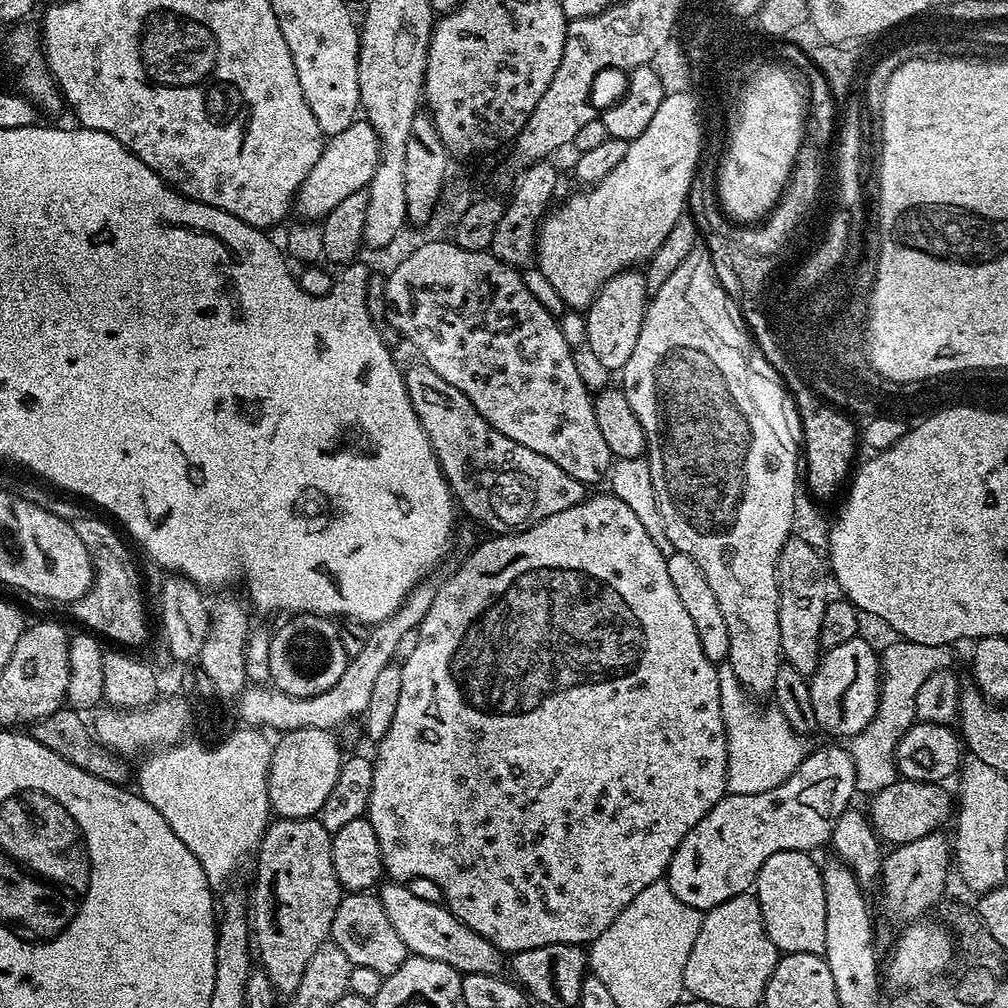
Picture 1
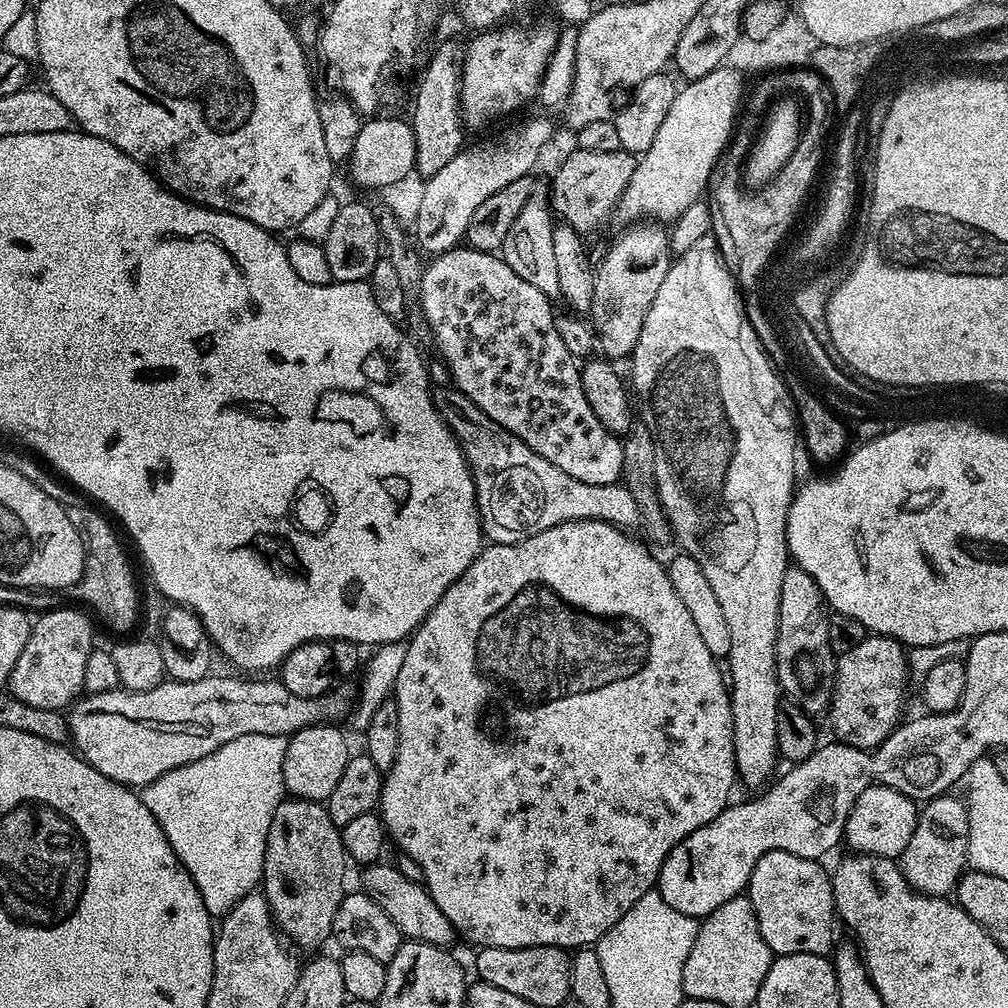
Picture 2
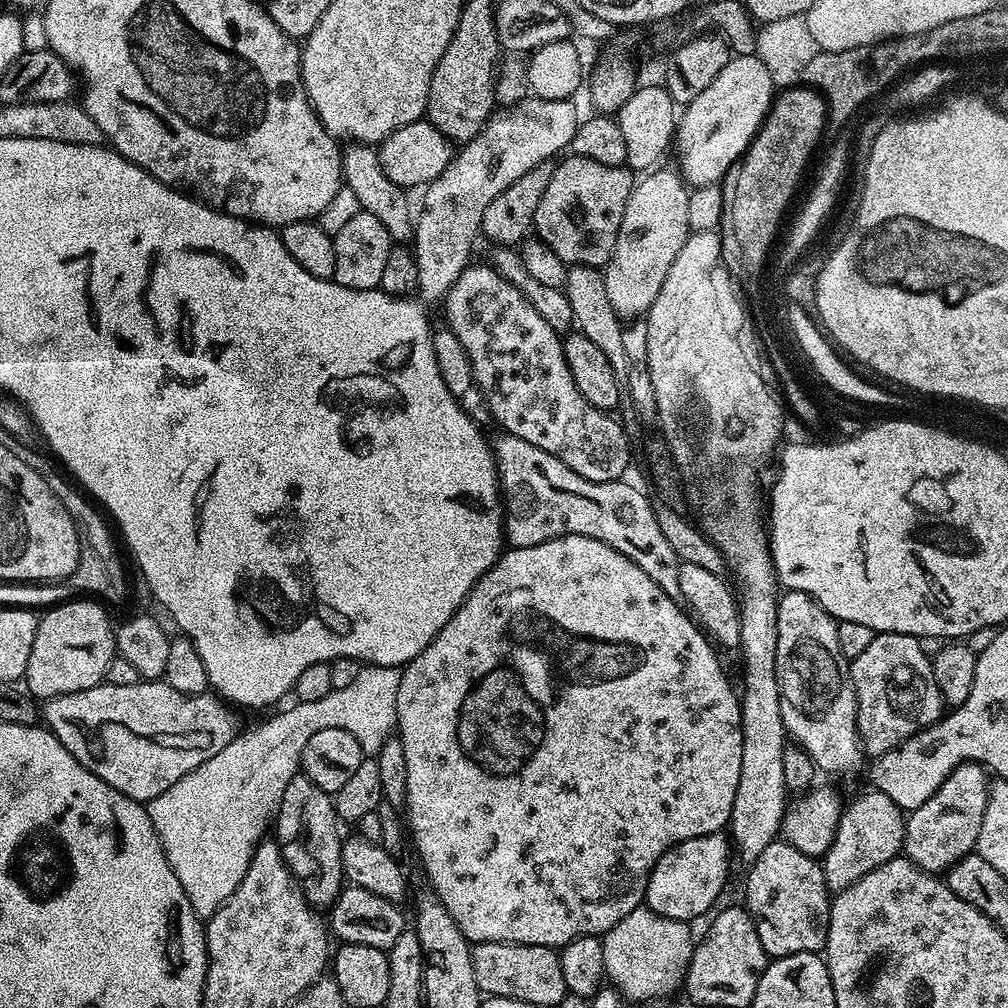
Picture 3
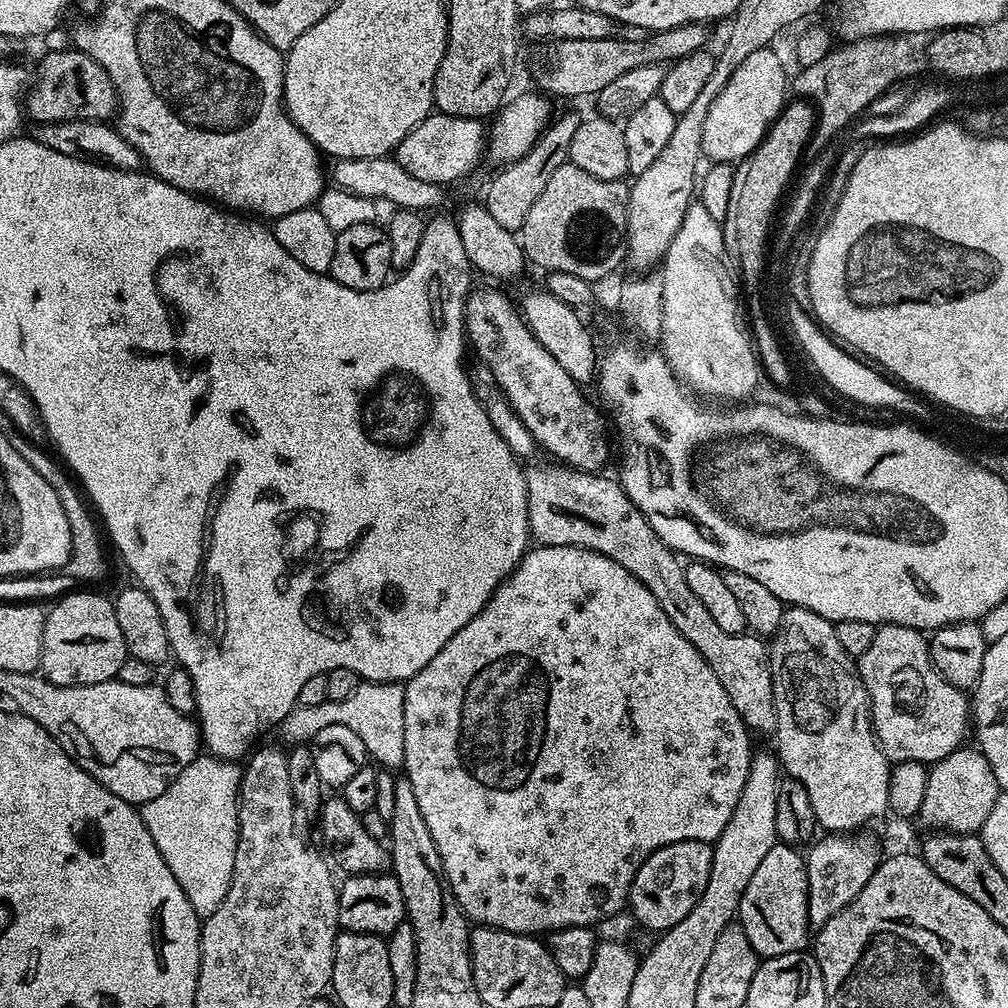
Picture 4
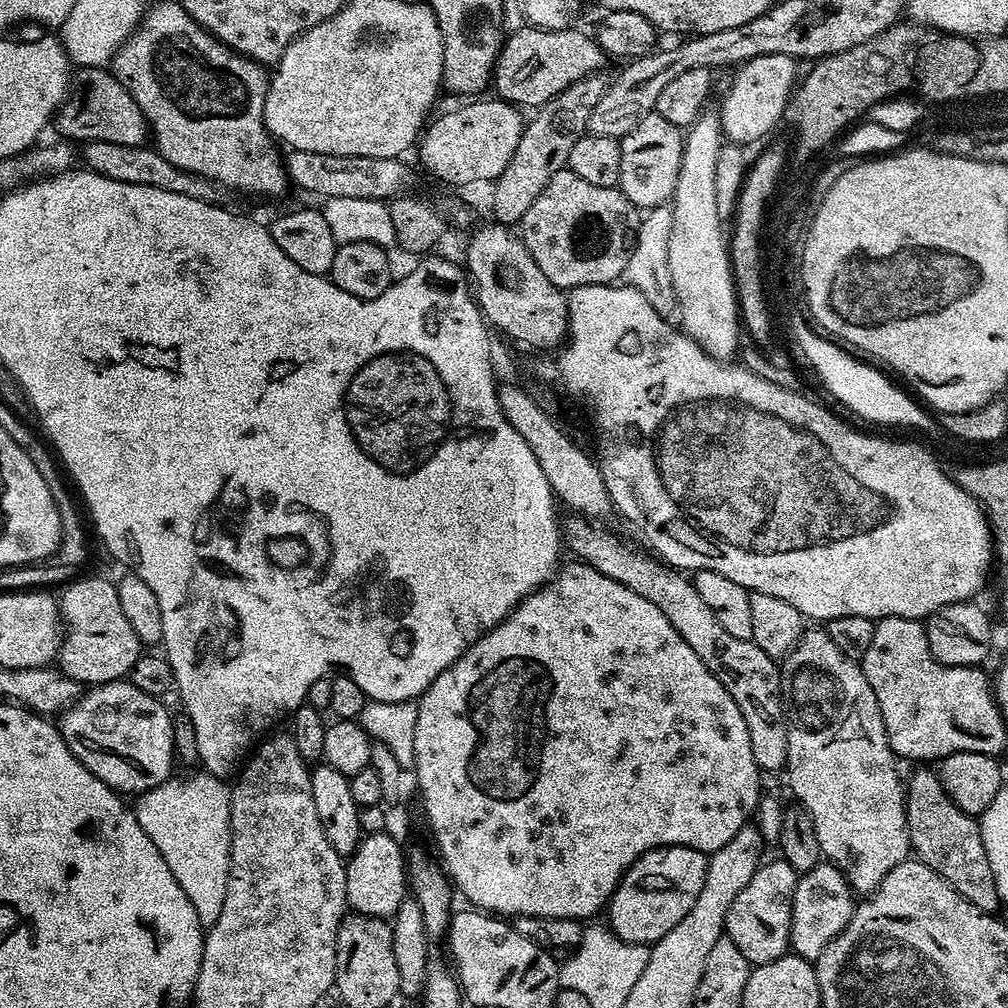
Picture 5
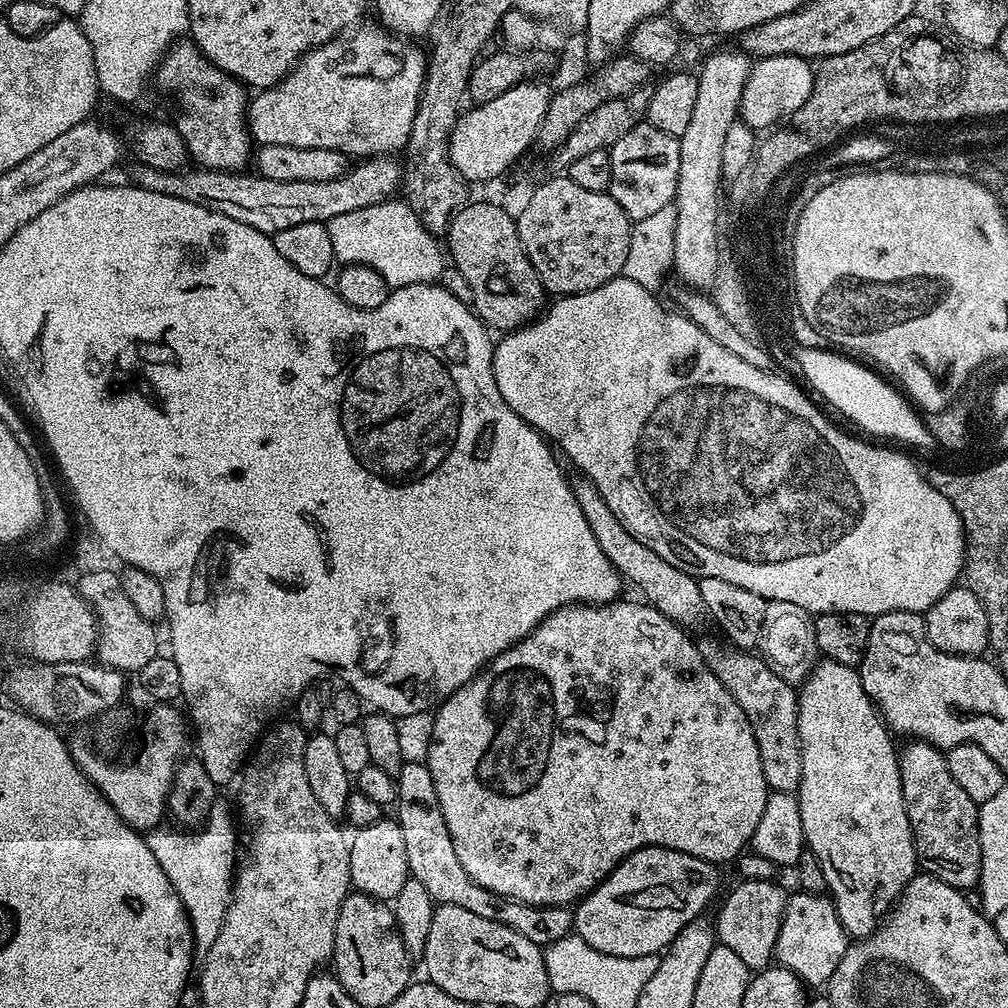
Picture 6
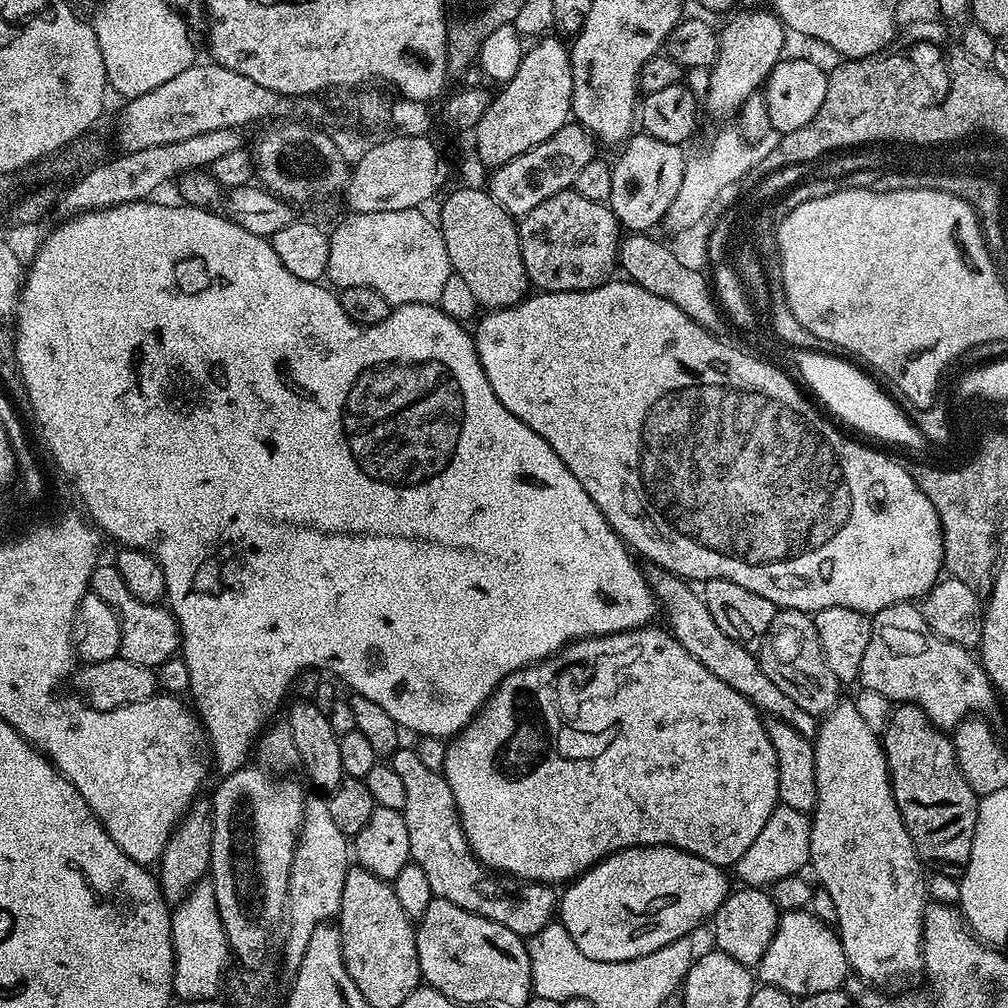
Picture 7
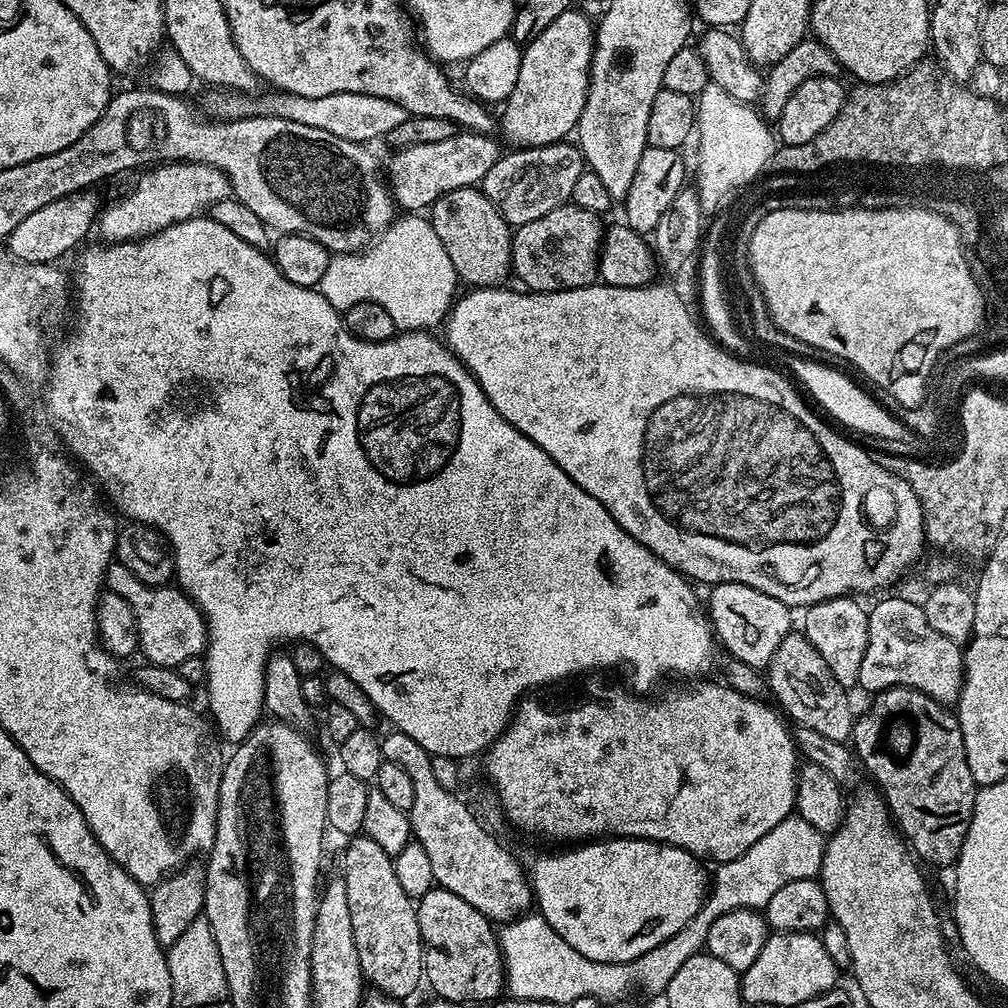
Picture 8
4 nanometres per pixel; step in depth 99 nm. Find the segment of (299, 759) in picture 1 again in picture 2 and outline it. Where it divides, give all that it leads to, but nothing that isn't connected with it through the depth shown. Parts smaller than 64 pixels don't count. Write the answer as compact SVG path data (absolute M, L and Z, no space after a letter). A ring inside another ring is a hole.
M335 723L315 724L287 737L288 749L284 763L284 786L293 797L302 800L327 801L330 790L338 786L342 770L350 755L348 740L339 732Z

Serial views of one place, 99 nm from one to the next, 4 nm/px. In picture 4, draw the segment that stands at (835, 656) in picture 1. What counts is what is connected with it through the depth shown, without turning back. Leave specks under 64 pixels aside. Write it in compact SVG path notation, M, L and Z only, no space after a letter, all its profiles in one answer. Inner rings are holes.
M879 625L873 644L858 658L858 667L872 709L872 730L893 765L918 760L931 766L965 743L964 735L970 732L969 697L965 689L946 682L932 665L928 640L921 629Z

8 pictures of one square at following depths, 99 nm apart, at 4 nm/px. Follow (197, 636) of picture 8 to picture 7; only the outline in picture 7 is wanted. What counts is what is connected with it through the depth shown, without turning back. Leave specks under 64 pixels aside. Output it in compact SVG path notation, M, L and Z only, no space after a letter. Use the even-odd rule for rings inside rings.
M115 563L97 564L90 588L119 616L122 630L120 650L127 660L138 666L146 666L155 670L162 662L166 662L171 656L175 656L181 651L180 628L176 625L176 617L167 607L160 604L147 604L142 602L142 598L134 598L134 594L130 594L130 589L126 586L126 582L122 582L122 574L118 574Z

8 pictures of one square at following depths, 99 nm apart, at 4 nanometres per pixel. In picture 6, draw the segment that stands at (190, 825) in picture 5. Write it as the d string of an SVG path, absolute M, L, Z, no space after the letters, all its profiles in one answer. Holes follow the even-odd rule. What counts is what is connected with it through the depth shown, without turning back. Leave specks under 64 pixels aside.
M217 802L210 810L207 822L199 830L164 827L151 829L146 839L150 850L154 850L154 858L158 858L158 866L166 870L166 878L170 878L170 886L174 886L186 910L192 927L195 951L204 954L210 946L214 946L214 938L222 934L222 922L232 900L234 865L237 863L236 834L232 830L232 816L224 802Z

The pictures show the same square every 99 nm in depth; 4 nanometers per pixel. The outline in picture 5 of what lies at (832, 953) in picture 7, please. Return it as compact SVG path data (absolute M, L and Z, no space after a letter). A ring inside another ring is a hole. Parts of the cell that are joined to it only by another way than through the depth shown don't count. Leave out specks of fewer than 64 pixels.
M821 862L797 879L792 899L790 948L807 960L816 961L830 942L850 922L854 911L854 893L848 879L832 864Z

